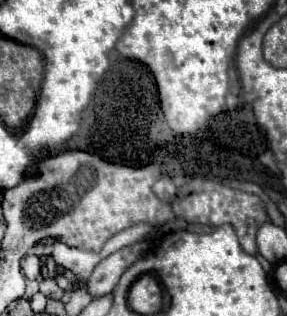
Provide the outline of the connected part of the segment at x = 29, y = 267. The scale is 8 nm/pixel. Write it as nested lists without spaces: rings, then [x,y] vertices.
[[[28,254],[28,256],[24,258],[24,262],[22,262],[22,272],[26,274],[26,278],[34,280],[34,278],[40,274],[40,260],[38,260],[38,256]]]

